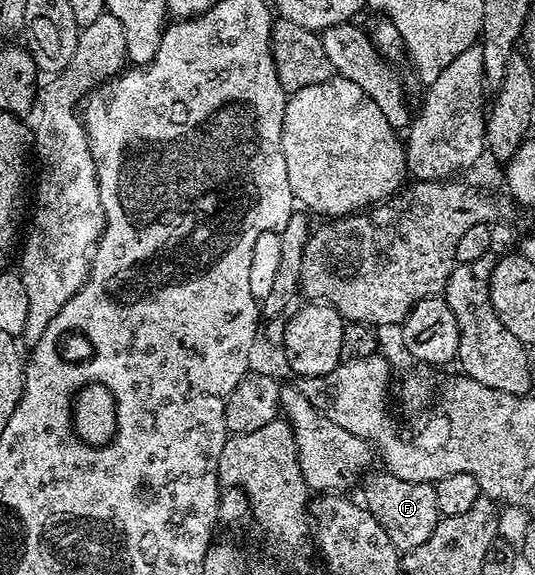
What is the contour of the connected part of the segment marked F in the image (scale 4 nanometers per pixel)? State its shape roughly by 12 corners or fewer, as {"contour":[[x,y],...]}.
{"contour":[[362,478],[362,504],[400,551],[441,520],[430,481]]}

